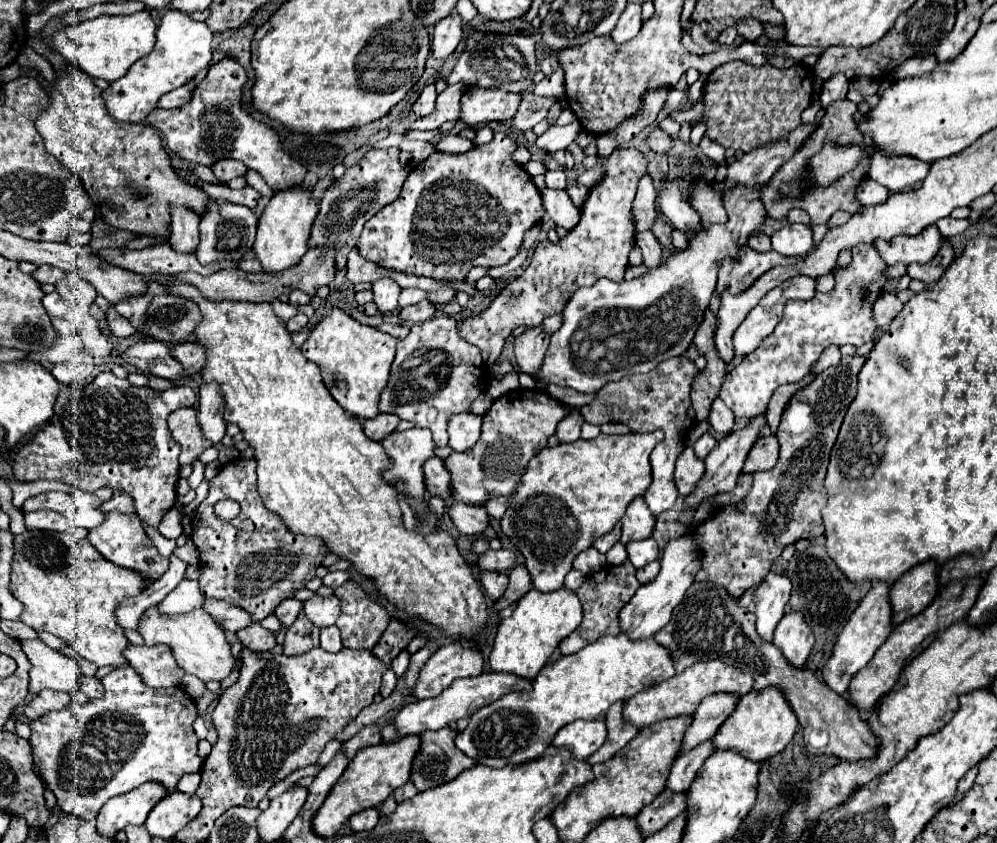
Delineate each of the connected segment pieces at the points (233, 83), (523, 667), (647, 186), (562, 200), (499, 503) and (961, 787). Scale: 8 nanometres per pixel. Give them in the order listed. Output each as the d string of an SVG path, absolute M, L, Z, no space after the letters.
M226 59L210 65L208 75L194 89L192 99L184 107L154 109L148 115L148 123L162 133L170 151L190 163L210 167L220 159L232 157L260 173L274 191L300 185L306 168L282 149L280 135L268 123L250 117L250 113L242 107L242 87L246 81L248 75L236 61Z
M562 587L558 591L542 593L538 589L530 589L516 605L510 619L502 619L498 625L498 633L494 639L494 647L490 653L492 671L516 673L524 679L534 679L538 671L546 665L552 651L558 643L568 637L582 621L582 605L574 591Z
M646 173L642 175L640 183L638 183L638 193L634 199L634 223L636 223L636 231L644 231L650 229L652 223L656 221L656 189L652 183L652 177Z
M542 189L542 201L544 201L544 209L550 215L550 219L564 227L564 229L572 229L578 225L580 221L580 209L572 203L572 199L568 197L566 191L556 191L556 189Z
M508 497L508 499L490 499L484 507L486 507L486 511L488 511L490 517L500 519L500 517L504 515L506 507L508 507L508 501L510 501L510 497Z
M970 769L962 779L960 779L960 783L958 783L958 791L956 791L956 797L954 797L954 801L948 805L948 807L952 807L954 803L958 803L962 797L964 797L964 793L974 785L974 779L976 779L976 773L978 773L978 769Z

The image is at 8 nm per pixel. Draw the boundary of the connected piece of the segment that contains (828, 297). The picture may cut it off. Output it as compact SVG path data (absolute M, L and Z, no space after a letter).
M856 245L852 249L852 263L836 271L836 287L832 293L816 295L812 301L788 301L782 321L774 333L762 341L738 367L734 367L720 389L720 399L732 409L736 417L756 417L768 407L772 393L786 383L800 381L816 363L820 353L830 345L854 345L860 347L872 341L876 323L872 319L872 305L882 295L886 263L872 245Z

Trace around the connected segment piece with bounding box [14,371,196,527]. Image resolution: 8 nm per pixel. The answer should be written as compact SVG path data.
M110 371L100 373L92 383L88 383L82 393L74 391L66 405L54 407L54 417L44 425L30 443L26 443L14 457L14 477L18 481L38 481L38 479L60 479L74 485L80 491L94 493L100 487L124 489L134 497L136 513L140 519L152 527L158 527L162 515L176 503L176 481L178 481L178 453L180 445L170 437L166 427L166 417L180 407L194 407L196 393L188 385L172 387L168 391L154 391L150 387L134 387L126 379L114 377Z

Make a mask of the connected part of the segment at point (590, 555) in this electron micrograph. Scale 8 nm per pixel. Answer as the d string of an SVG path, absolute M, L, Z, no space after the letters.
M594 547L582 551L574 561L574 569L580 569L584 575L596 573L596 571L600 571L604 567L606 567L606 557L602 553L598 553Z

